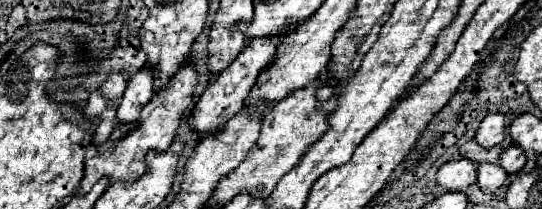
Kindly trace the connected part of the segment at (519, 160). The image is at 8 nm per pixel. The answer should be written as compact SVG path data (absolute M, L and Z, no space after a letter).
M516 144L508 146L508 148L502 152L502 156L500 156L500 164L502 164L504 170L508 170L508 174L520 172L520 170L524 168L524 164L526 164L524 150L522 150L520 146L516 146Z

